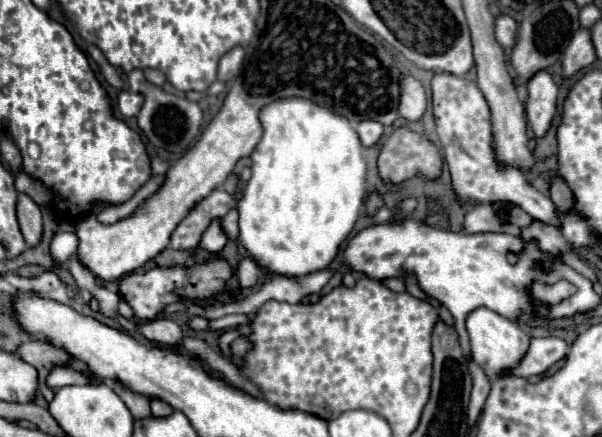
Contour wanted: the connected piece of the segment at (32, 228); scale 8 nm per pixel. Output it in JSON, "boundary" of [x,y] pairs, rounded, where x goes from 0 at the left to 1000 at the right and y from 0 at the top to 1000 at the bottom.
{"boundary":[[[47,444],[30,449],[30,508],[43,545],[43,558],[50,568],[63,563],[70,549],[70,531],[73,531],[70,485],[66,485],[66,471]]]}

